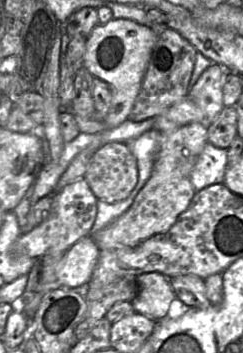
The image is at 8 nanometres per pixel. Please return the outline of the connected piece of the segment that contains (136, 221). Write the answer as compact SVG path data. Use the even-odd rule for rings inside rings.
M190 123L173 131L163 131L160 153L150 178L139 191L128 210L107 227L92 233L91 238L100 250L135 247L142 241L166 232L188 208L195 195L190 175L208 143L206 123Z

